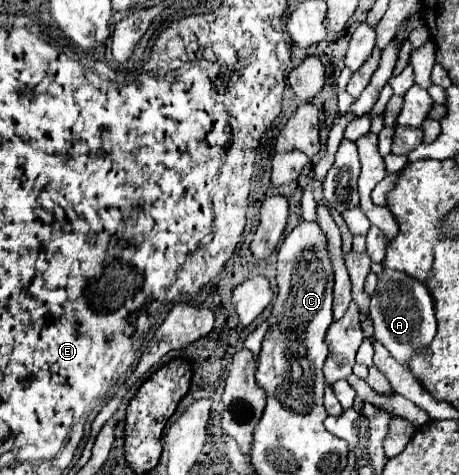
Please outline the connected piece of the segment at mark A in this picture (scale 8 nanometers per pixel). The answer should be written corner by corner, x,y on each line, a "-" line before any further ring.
372,265
372,273
378,277
370,309
370,317
374,323
374,339
380,341
392,357
408,363
408,357
414,353
414,349
426,347
436,335
434,299
424,281
418,281
402,271
386,269
384,265

